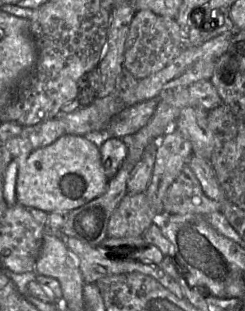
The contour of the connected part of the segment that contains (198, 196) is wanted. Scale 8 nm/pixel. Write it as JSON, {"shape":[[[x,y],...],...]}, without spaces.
{"shape":[[[185,165],[167,189],[163,214],[210,214],[220,211],[219,202],[208,197],[193,170]]]}

